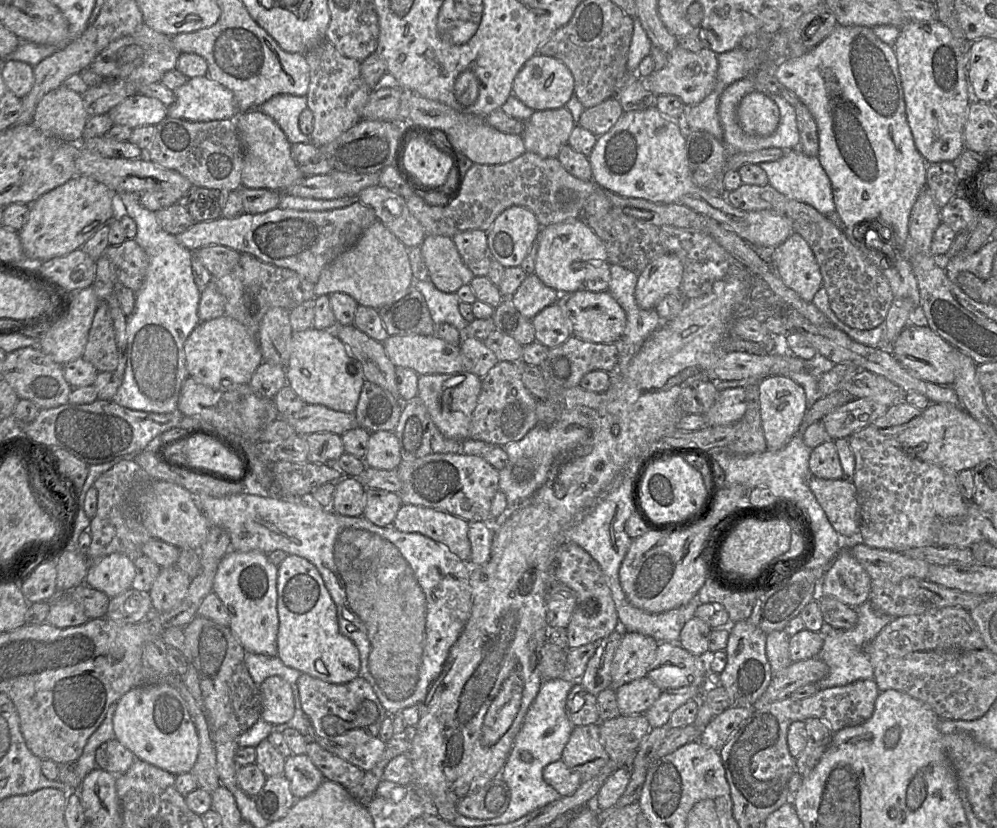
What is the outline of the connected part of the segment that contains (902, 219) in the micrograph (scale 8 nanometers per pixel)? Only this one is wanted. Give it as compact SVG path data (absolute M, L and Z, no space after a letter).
M837 25L834 30L819 45L809 50L806 54L797 58L787 58L774 69L774 76L788 90L793 92L803 102L812 116L814 117L819 135L819 161L828 175L832 190L836 211L846 227L844 232L853 245L856 246L856 238L852 230L858 224L867 221L876 221L885 224L882 230L889 234L889 228L892 229L892 235L895 237L898 247L904 247L909 236L909 220L912 208L917 200L919 193L926 188L927 184L927 162L915 146L913 135L907 121L906 107L904 102L904 93L901 84L901 78L898 71L897 59L894 48L882 42L873 32L872 28L864 26L842 26Z

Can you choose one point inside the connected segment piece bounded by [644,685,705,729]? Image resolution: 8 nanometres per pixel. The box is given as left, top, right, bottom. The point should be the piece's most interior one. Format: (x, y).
(658, 715)

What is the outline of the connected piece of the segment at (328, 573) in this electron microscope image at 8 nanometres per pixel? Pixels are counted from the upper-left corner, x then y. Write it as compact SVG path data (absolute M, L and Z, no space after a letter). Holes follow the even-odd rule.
M246 490L242 493L222 498L214 498L208 495L194 496L198 501L198 507L206 516L211 526L221 527L229 533L231 550L238 552L258 551L264 554L271 553L275 550L282 550L288 555L296 555L305 558L317 568L322 576L325 587L336 605L340 633L349 638L359 651L359 676L370 683L388 715L396 715L407 707L422 704L425 701L430 686L439 677L444 663L448 658L450 649L458 640L470 616L472 607L470 562L462 561L458 556L453 554L446 545L438 543L422 534L401 532L393 526L379 527L367 520L364 516L342 516L335 513L330 508L307 504L300 499L283 499L278 496L260 496ZM355 615L363 622L365 630L360 630L355 624Z

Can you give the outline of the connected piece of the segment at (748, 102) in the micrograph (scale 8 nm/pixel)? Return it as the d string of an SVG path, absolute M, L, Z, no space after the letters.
M756 90L740 101L737 107L737 119L745 133L766 137L776 131L780 121L780 111L772 99Z

